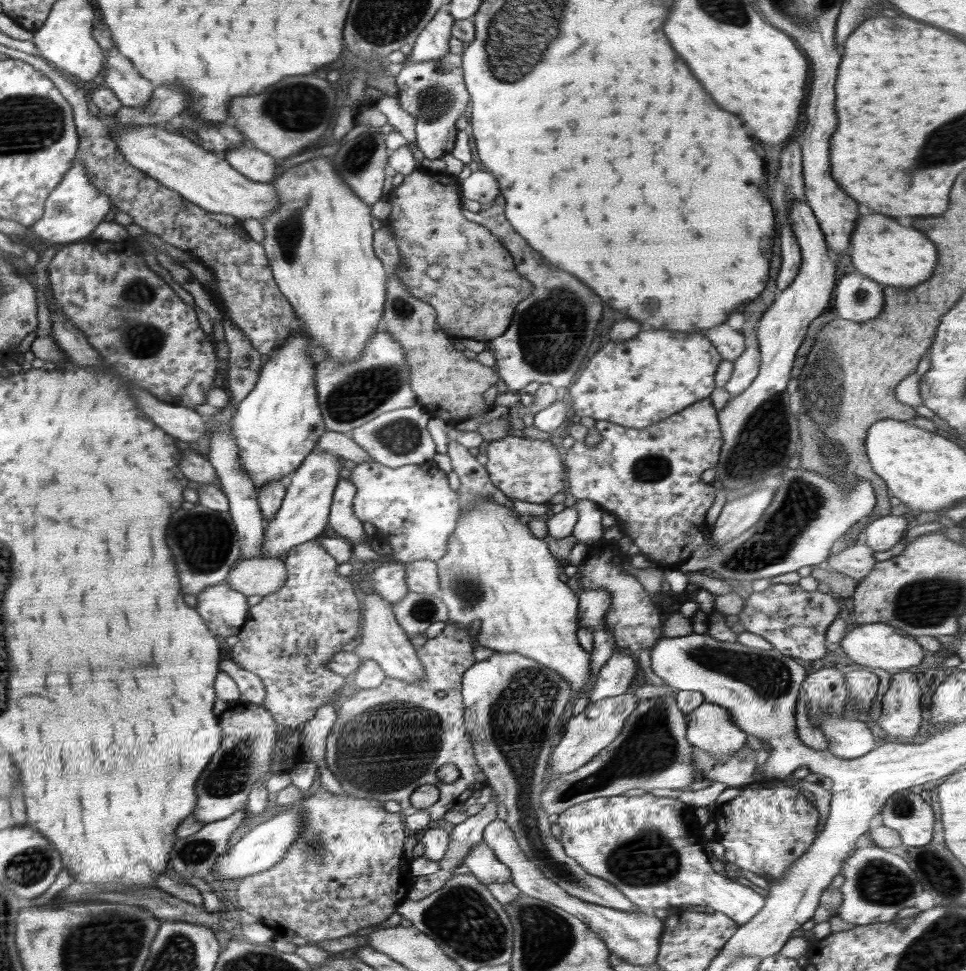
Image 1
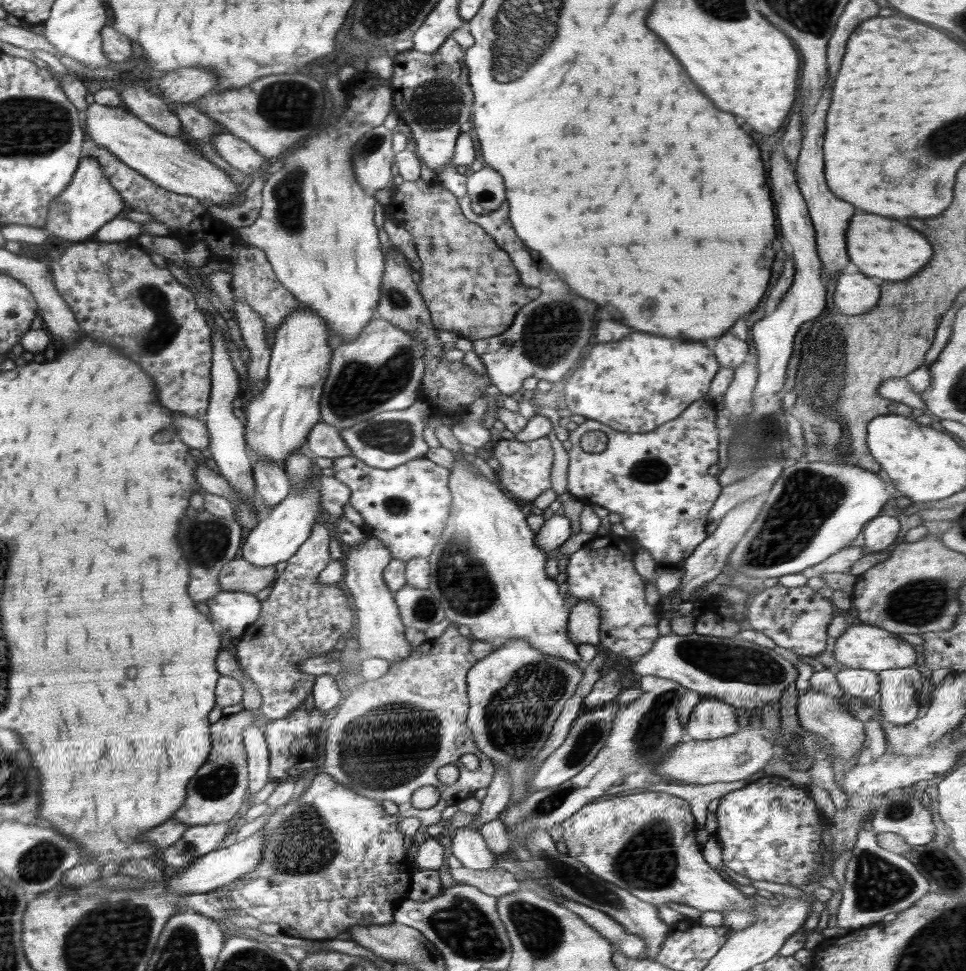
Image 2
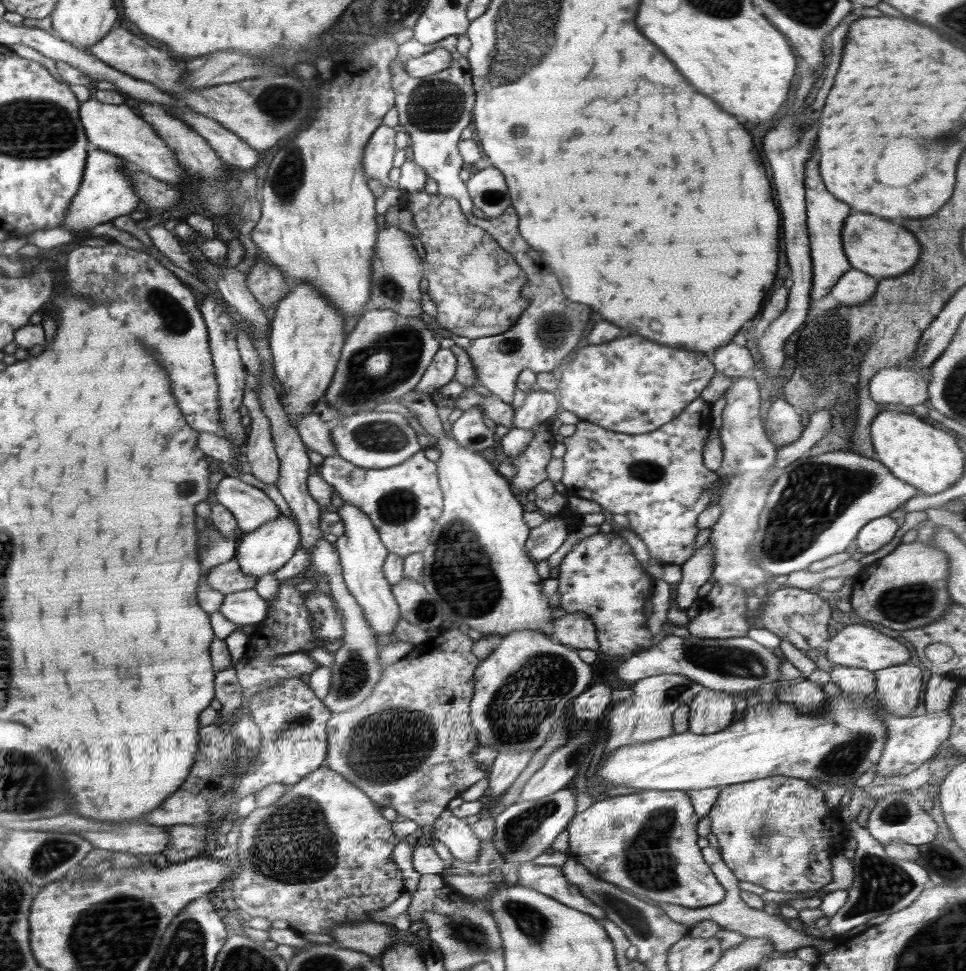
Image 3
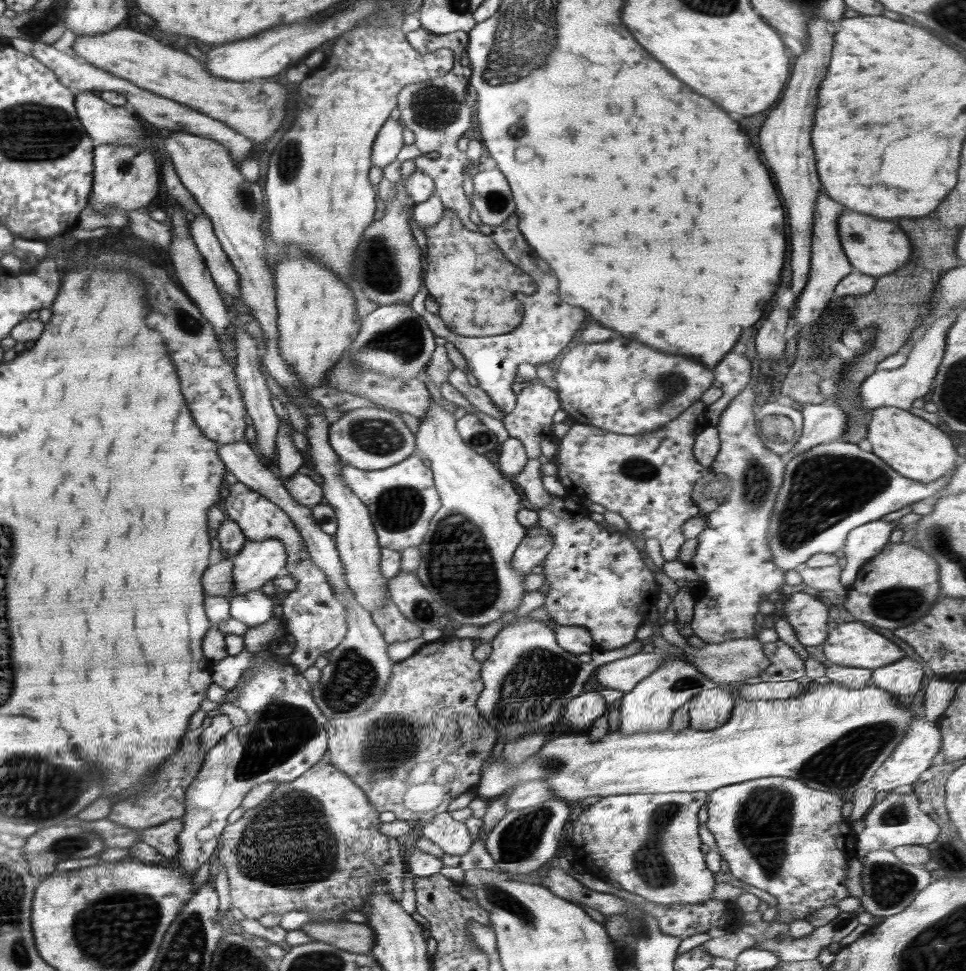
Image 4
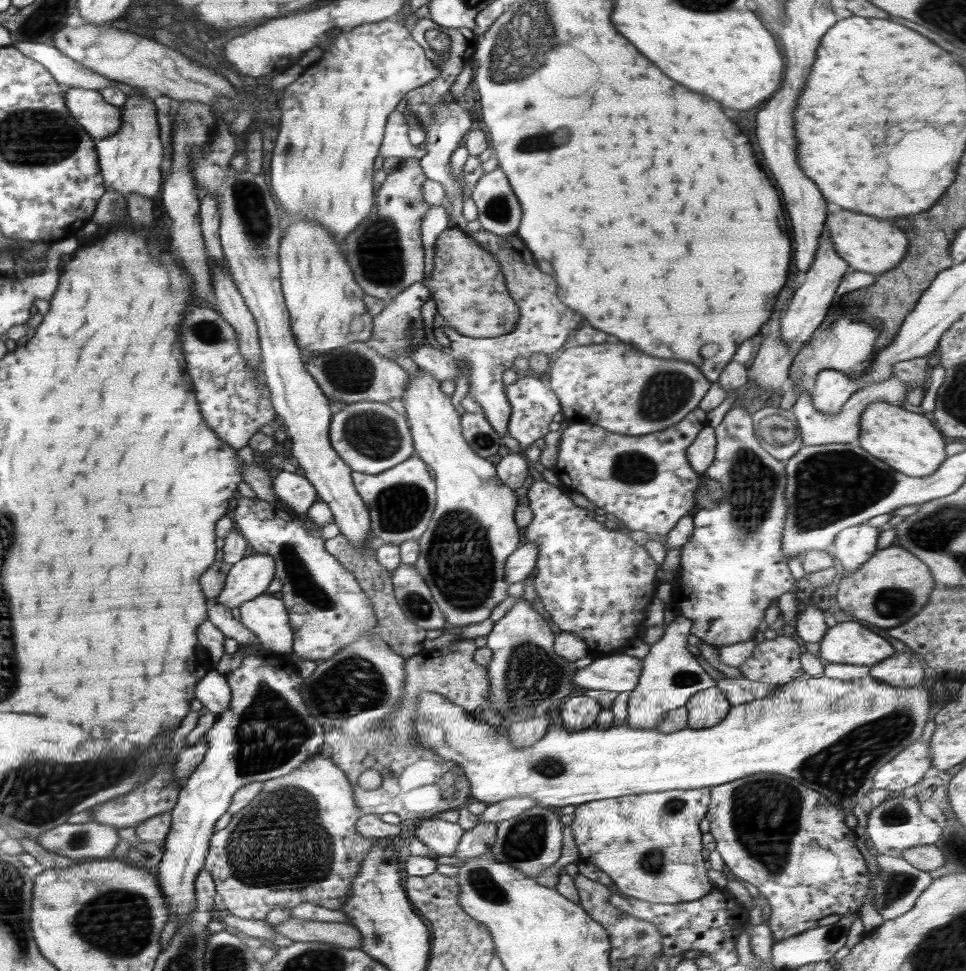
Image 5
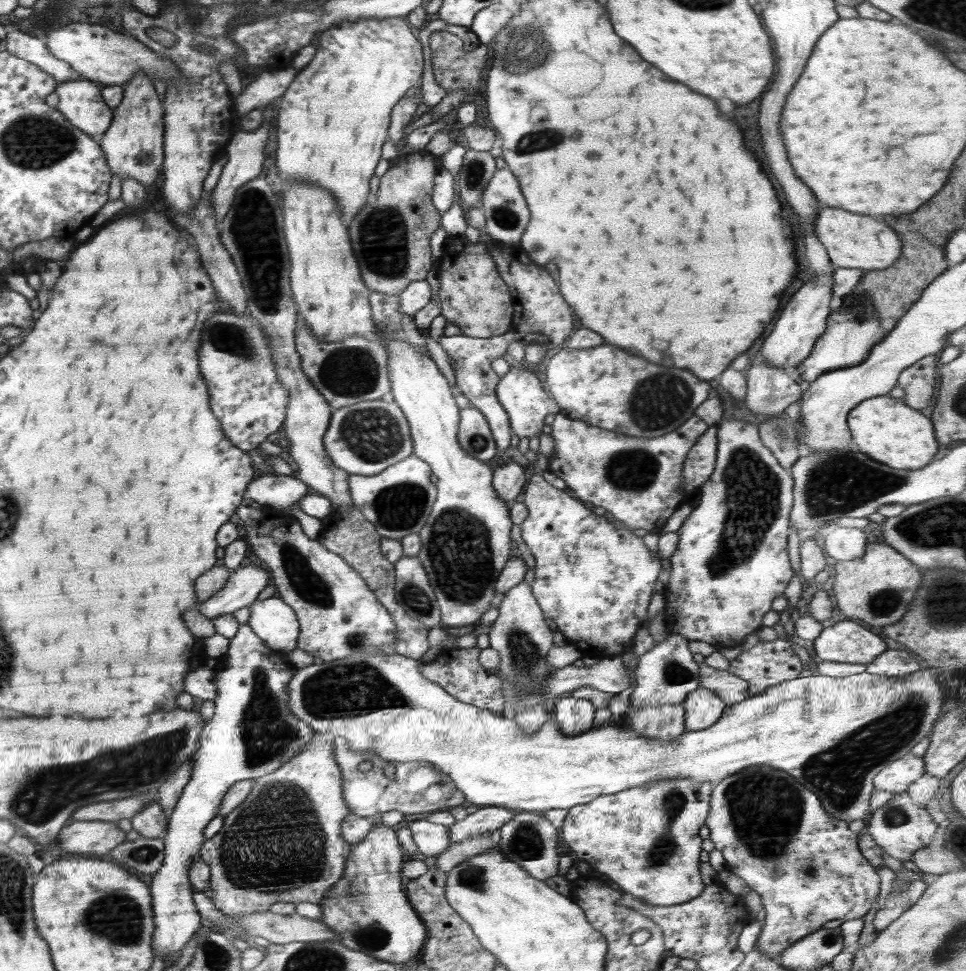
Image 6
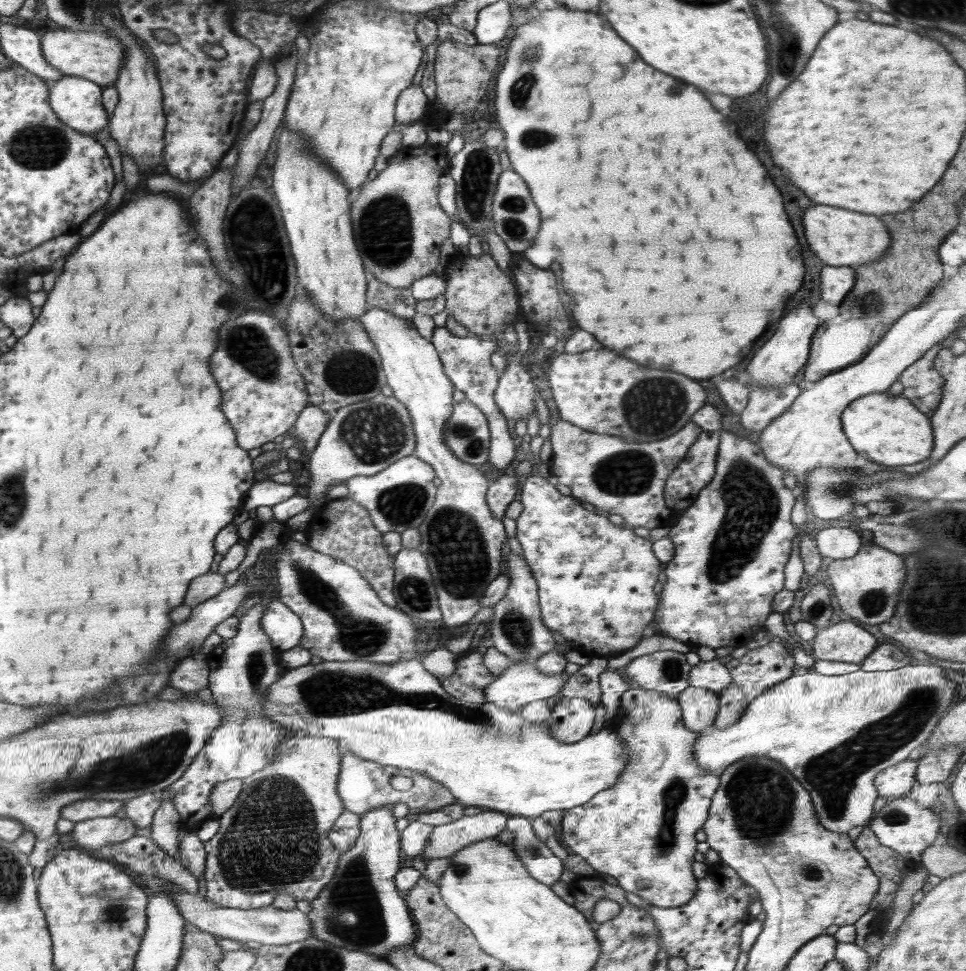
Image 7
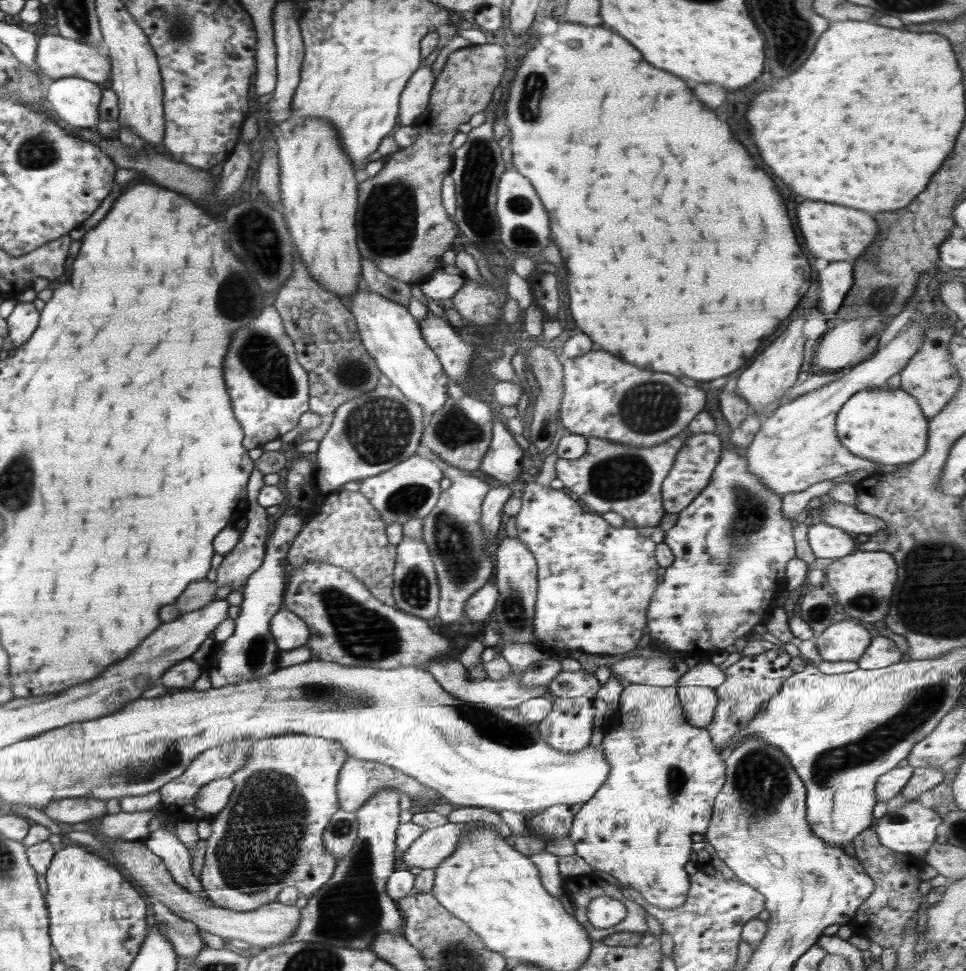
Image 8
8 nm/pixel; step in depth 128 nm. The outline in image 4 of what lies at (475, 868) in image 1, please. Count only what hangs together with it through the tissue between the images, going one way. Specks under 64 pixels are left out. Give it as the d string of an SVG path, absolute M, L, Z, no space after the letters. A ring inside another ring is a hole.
M448 811L432 817L422 828L421 836L440 846L446 854L456 856L466 854L473 843L473 836L465 822L454 820Z

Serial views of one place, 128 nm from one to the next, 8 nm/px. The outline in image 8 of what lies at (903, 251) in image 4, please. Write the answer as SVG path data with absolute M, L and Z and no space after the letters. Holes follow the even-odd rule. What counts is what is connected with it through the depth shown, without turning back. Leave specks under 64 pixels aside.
M810 200L802 202L798 206L798 220L800 220L798 226L802 228L810 252L818 258L826 258L828 262L840 262L840 260L853 262L875 242L878 236L878 223L872 220L870 214L826 202L810 202Z

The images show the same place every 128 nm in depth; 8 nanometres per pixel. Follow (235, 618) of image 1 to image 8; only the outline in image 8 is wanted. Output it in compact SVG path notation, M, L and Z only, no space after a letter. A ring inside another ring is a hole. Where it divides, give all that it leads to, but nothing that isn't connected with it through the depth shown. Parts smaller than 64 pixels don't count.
M283 607L270 619L270 632L280 652L305 645L310 635L310 630L304 620Z

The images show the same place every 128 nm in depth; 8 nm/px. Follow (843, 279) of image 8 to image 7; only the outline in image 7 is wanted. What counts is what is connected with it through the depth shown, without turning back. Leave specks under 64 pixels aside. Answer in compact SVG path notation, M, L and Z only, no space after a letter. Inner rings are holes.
M826 266L822 270L820 280L822 280L822 292L819 301L839 305L856 282L856 271L854 267L849 266Z

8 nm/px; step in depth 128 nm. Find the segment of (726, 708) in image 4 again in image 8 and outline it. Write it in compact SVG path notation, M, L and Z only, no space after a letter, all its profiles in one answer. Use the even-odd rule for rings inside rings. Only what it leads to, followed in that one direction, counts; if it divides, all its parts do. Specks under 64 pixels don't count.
M681 684L677 690L677 698L684 708L688 724L705 728L712 722L718 704L714 688Z

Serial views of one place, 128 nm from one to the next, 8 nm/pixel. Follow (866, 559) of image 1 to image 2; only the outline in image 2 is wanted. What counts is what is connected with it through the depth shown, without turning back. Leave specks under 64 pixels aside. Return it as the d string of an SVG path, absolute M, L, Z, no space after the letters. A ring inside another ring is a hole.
M851 546L842 548L839 552L832 554L827 560L820 562L810 568L805 568L801 573L807 580L814 577L820 577L828 572L850 573L851 568L861 560L867 551L863 547Z

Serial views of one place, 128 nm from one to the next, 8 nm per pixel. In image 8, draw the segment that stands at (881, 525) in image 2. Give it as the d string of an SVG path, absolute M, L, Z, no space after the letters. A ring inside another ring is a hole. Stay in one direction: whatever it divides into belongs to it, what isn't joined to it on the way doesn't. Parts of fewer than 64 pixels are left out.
M828 523L810 524L807 537L816 559L840 559L855 550L855 535Z

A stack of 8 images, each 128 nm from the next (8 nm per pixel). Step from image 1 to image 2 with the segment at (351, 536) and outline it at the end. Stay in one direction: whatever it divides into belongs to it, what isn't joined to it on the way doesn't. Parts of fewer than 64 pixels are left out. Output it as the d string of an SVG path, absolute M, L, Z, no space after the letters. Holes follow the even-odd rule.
M321 475L316 482L320 487L320 505L322 508L336 518L344 517L344 505L350 500L350 487L336 480L333 476Z

